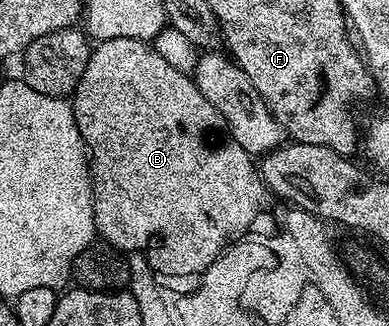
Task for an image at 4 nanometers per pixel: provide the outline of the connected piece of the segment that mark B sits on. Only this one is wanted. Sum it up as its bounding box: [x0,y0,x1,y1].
[70,37,270,277]

